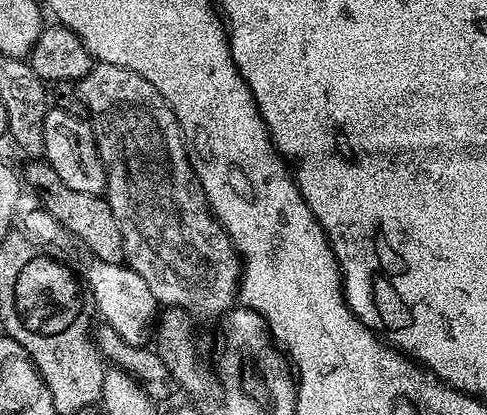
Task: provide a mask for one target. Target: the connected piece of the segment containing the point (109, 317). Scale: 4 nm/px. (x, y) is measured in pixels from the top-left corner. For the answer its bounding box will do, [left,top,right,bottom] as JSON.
[84,260,160,347]

